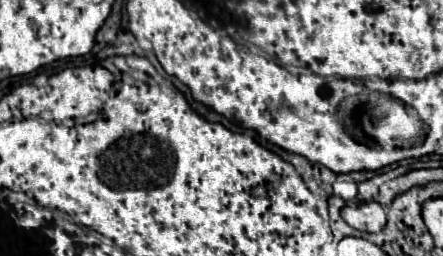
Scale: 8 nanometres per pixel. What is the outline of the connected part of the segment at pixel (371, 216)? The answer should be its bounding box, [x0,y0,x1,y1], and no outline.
[340,202,386,232]

